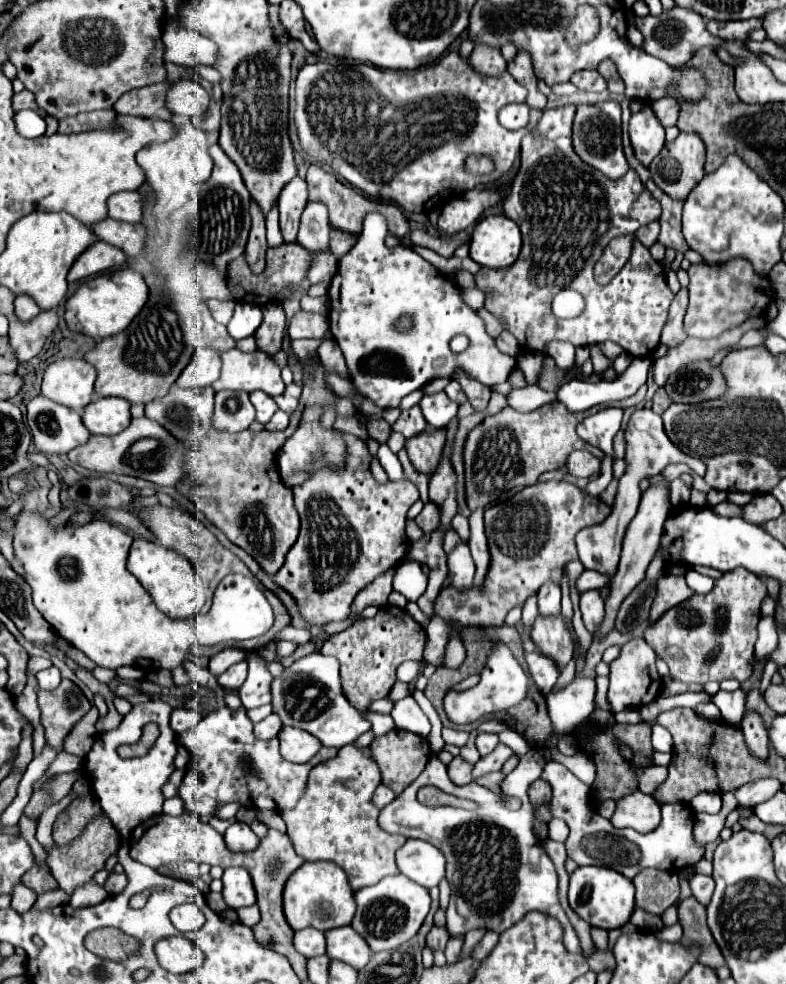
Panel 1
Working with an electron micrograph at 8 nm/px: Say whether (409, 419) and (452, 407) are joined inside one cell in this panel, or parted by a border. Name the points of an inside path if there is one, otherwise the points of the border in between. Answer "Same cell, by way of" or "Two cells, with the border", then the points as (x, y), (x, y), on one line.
Two cells, with the border (419, 405), (422, 409), (422, 414), (424, 415), (424, 418), (426, 418), (426, 422), (428, 422), (430, 428)

